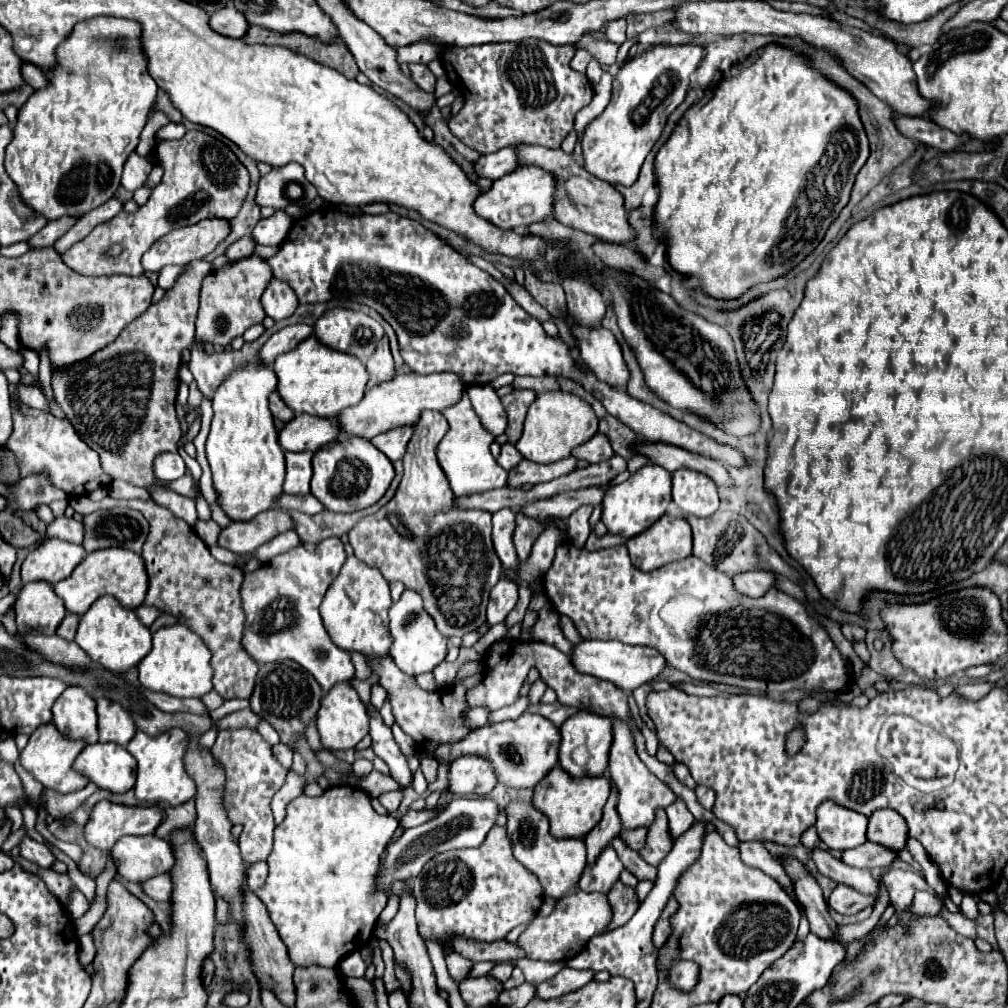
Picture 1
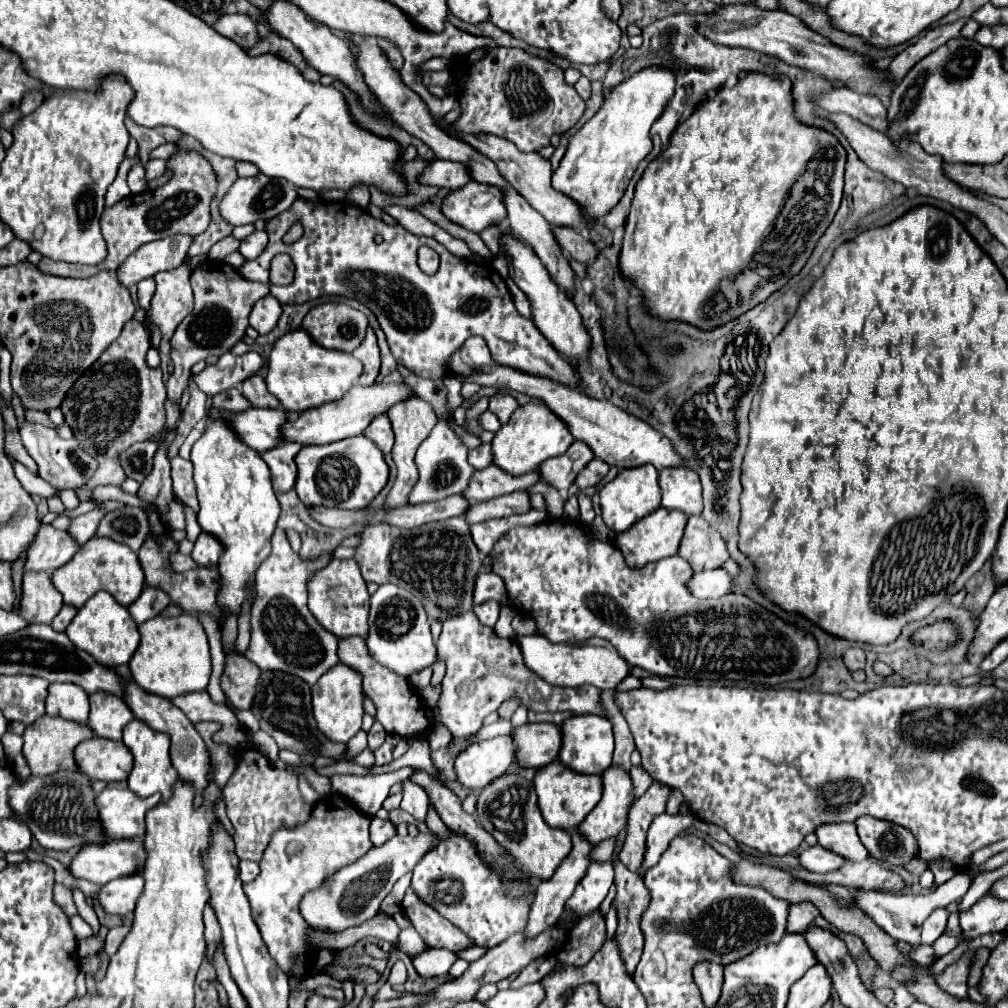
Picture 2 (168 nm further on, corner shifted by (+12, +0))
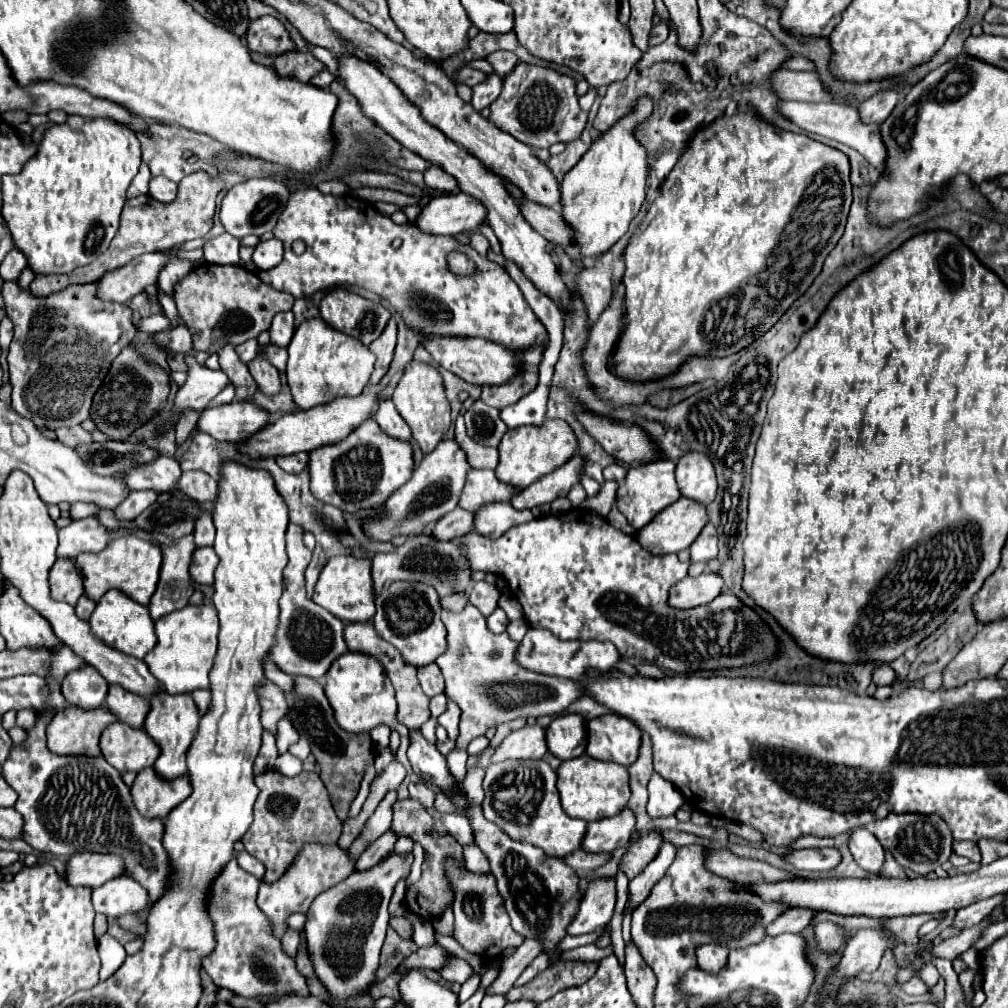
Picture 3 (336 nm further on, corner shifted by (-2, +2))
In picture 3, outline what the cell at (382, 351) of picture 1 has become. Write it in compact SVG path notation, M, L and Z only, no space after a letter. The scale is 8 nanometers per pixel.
M392 318L388 326L384 328L384 332L380 334L380 338L376 338L376 342L370 344L370 350L376 356L376 368L370 378L370 384L376 386L382 380L382 376L388 372L392 356L394 356L394 346L396 346L396 322Z

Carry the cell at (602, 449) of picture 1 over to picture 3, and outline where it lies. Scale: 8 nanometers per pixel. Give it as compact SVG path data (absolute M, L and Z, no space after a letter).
M580 454L578 456L572 456L558 470L546 474L544 478L532 482L532 486L528 486L520 494L516 494L512 498L512 506L516 506L518 510L524 510L524 508L546 504L546 502L550 504L556 498L566 496L572 486L580 484L580 474L584 470L584 462L586 460Z

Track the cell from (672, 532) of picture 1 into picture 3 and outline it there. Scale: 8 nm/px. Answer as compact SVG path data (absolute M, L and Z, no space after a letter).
M680 496L674 504L664 508L648 526L638 530L636 540L640 542L642 548L646 548L650 554L656 554L656 556L670 554L670 552L680 552L680 550L690 548L690 544L700 534L700 530L706 526L706 522L708 522L706 508L700 506L698 502L692 502L690 498Z

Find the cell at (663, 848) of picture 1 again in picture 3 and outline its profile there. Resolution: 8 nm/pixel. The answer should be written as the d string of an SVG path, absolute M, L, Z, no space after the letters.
M654 828L626 850L626 854L620 860L620 868L626 872L630 880L638 876L654 860L660 844L662 844L662 834L658 828Z

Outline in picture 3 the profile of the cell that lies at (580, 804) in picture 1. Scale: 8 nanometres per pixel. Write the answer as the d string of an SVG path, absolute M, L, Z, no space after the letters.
M582 754L582 756L572 758L572 760L564 760L558 768L556 786L560 792L564 812L570 818L580 818L586 822L618 814L630 798L626 768L620 764L600 762L600 760L588 758L588 754Z

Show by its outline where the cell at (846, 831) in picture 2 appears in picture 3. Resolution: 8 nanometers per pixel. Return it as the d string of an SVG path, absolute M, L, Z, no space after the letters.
M856 828L850 832L848 850L860 868L870 874L878 874L884 862L884 848L868 828Z

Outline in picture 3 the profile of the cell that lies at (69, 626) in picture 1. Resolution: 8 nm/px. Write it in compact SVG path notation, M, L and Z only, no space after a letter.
M82 596L82 598L78 600L78 604L76 604L76 616L78 616L80 620L88 620L90 614L92 614L92 610L94 610L94 606L96 606L96 602L92 602L90 598Z

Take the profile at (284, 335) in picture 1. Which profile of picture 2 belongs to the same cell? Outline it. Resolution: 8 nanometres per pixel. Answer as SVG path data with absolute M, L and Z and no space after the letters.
M228 352L220 356L216 364L206 366L200 374L196 374L194 382L206 396L214 396L228 388L240 386L240 382L244 382L252 374L258 374L262 362L262 356L258 356L256 352L248 352L244 356L234 356Z

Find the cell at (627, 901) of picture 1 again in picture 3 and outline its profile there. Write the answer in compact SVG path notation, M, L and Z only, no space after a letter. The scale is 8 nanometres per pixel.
M568 960L568 962L556 962L548 966L544 972L540 972L534 980L530 980L524 986L514 986L506 998L508 1002L520 1000L520 998L532 998L534 1002L544 1002L552 994L580 986L588 982L588 978L594 976L598 968L598 962L582 962L582 960Z

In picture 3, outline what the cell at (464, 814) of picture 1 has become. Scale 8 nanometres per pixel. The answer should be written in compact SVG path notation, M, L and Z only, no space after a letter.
M390 852L380 864L364 872L350 874L344 882L320 892L314 898L308 910L306 942L308 950L312 950L310 958L314 970L320 982L328 988L332 1002L356 996L372 984L388 928L388 904L394 886L410 874L412 862L412 852Z

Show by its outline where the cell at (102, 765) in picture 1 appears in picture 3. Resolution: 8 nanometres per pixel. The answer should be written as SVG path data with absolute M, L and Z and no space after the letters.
M114 722L104 730L100 738L100 750L104 760L120 774L150 768L160 754L156 742L152 742L152 738L148 738L142 728L132 730L122 722Z

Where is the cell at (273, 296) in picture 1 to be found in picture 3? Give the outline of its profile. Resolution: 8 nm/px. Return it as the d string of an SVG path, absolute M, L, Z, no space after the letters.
M280 312L274 316L272 326L270 326L270 338L274 344L286 348L290 344L290 338L294 334L294 312Z

